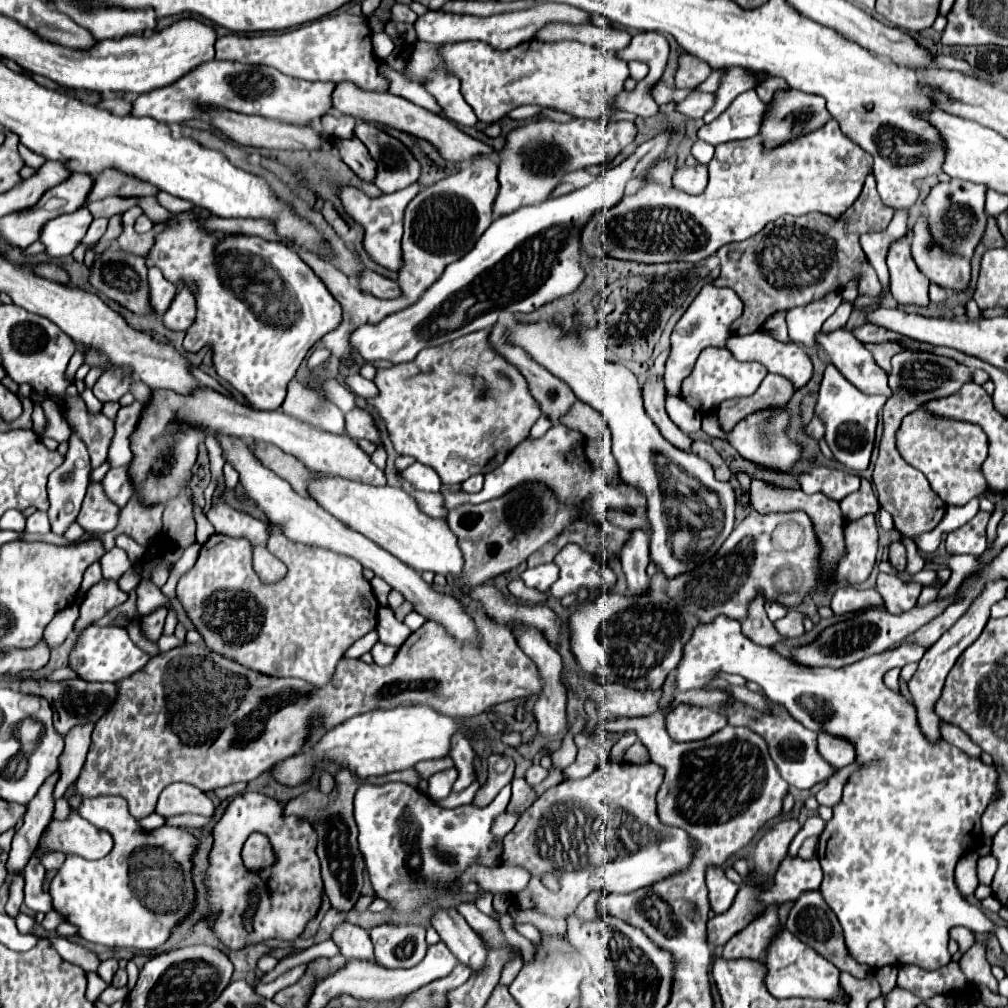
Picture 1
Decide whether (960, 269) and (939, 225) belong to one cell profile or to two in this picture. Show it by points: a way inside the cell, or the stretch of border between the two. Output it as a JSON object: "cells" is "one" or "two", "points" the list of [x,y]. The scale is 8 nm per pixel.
{"cells":"two","points":[[923,215],[935,244],[940,245],[941,248],[948,250],[954,255],[970,260]]}

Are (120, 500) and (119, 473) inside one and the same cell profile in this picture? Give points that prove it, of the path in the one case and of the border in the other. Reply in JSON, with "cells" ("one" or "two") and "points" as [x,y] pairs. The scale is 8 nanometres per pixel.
{"cells":"one","points":[[111,494]]}

